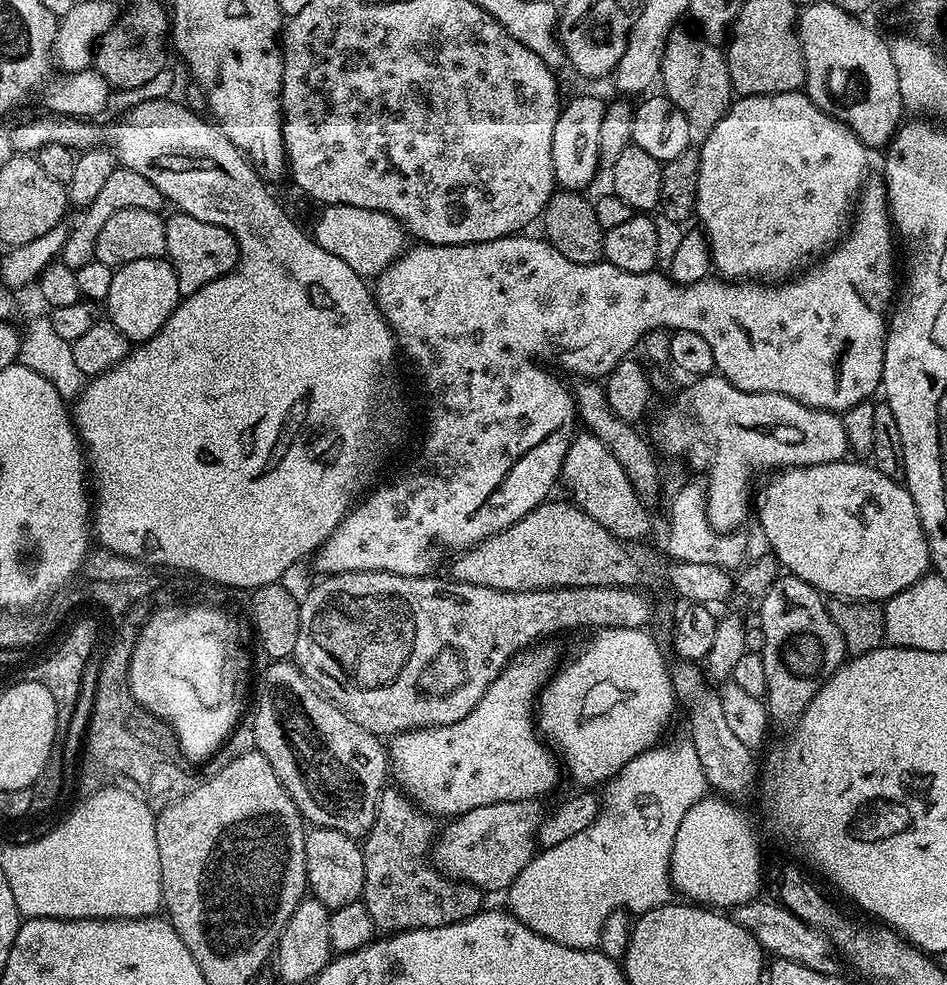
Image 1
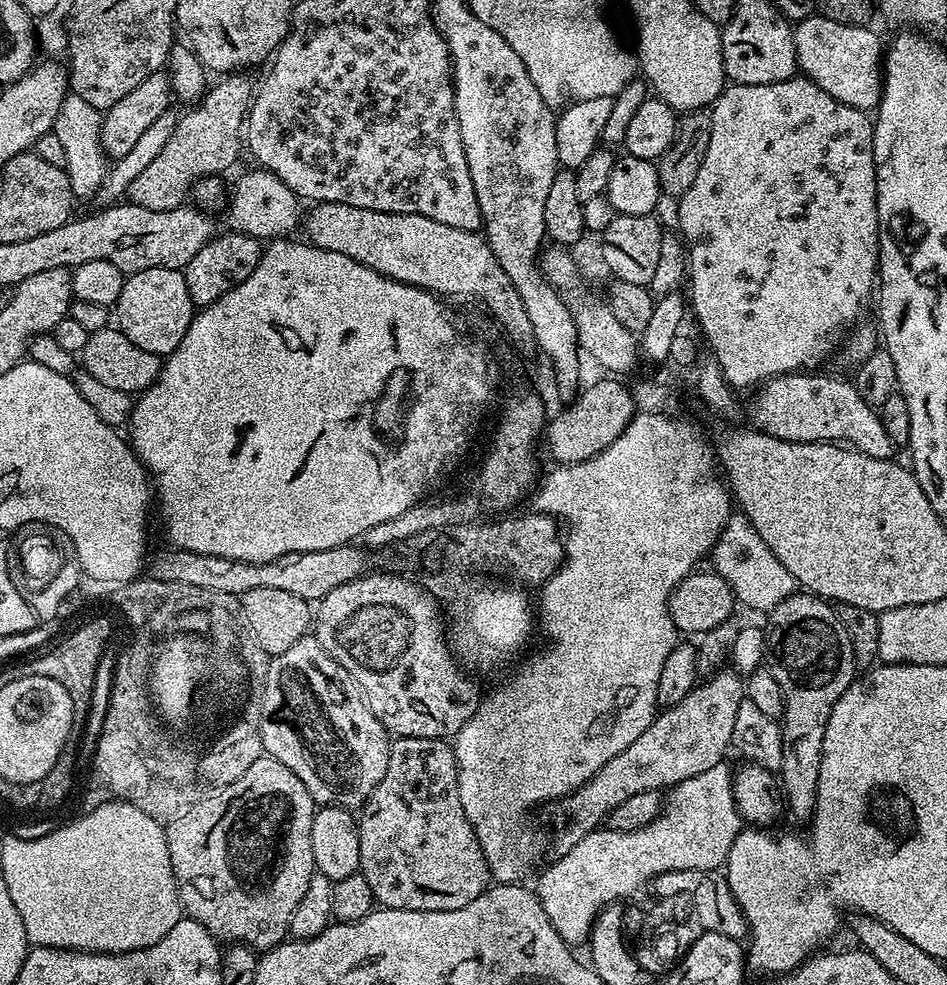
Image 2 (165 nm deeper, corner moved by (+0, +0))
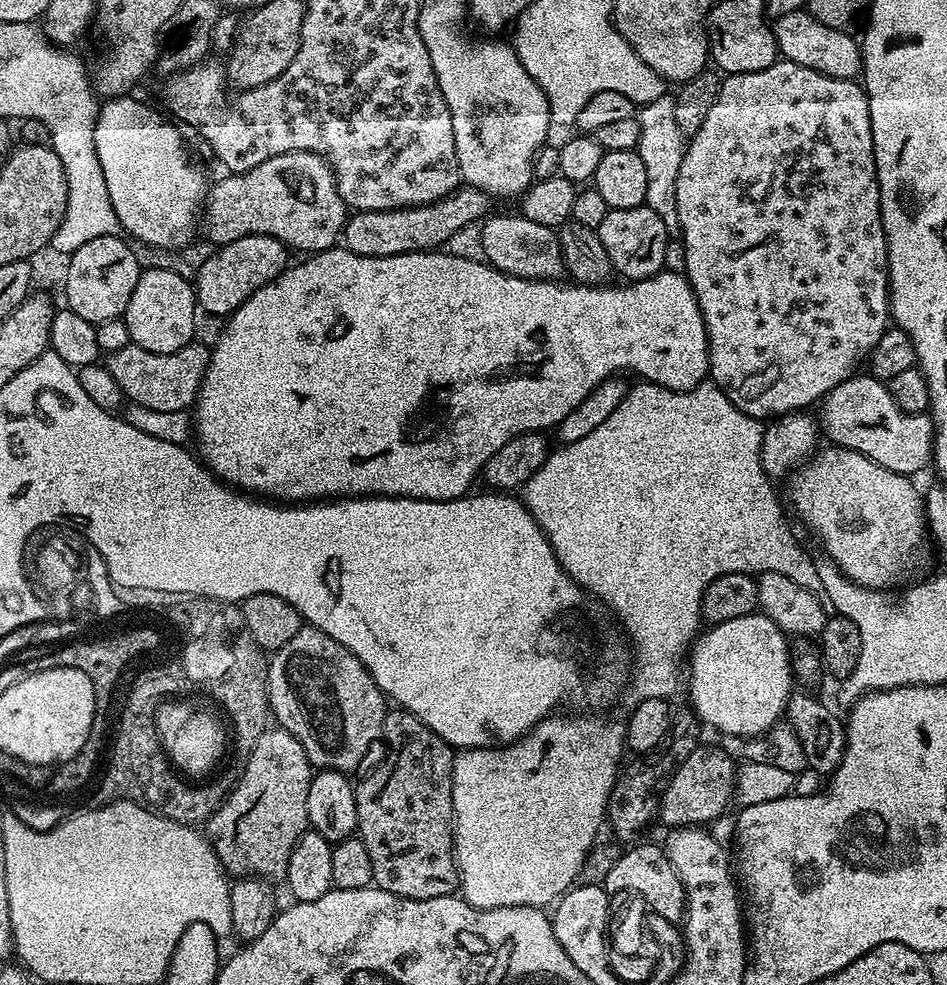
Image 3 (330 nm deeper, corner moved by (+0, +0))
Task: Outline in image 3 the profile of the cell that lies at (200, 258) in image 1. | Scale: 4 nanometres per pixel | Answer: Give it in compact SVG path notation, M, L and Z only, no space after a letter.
M254 234L246 238L238 238L229 244L221 244L200 264L194 276L196 303L212 316L227 318L231 316L254 290L266 286L275 276L280 276L289 267L290 249L278 238Z

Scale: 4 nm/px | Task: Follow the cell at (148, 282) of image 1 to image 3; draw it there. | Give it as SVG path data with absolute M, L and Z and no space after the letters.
M148 268L141 271L138 286L134 286L134 294L130 294L130 302L126 306L122 319L126 322L126 330L130 330L132 343L142 346L142 350L150 350L154 354L174 354L187 344L193 343L196 332L196 290L184 276L179 276L172 268Z

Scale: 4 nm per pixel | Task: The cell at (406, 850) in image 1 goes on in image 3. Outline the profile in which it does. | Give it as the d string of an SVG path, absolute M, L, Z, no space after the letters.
M396 706L384 713L383 735L388 736L388 753L384 756L384 761L365 778L361 784L355 785L356 789L356 826L360 841L366 846L370 854L372 863L372 879L375 887L386 890L390 894L398 894L404 898L442 898L453 895L458 888L458 877L456 874L456 857L452 851L452 761L454 759L454 749L451 744L446 743L436 732L431 732L413 712L405 712L403 708Z

